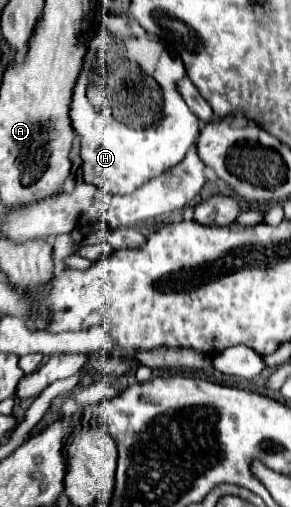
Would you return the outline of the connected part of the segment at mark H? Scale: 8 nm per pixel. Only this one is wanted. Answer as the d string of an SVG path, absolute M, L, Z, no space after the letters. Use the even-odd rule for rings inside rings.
M101 25L87 47L71 97L71 127L81 139L83 179L111 195L133 193L151 177L167 171L167 167L175 167L199 135L199 119L191 115L175 89L175 83L185 77L179 53L169 51L159 55L159 67L149 75L121 51L123 45L119 45L117 39L107 47L107 27ZM103 55L111 57L105 59ZM159 85L163 95L159 95ZM159 107L163 107L163 117L155 119ZM143 119L155 119L155 123L139 127Z

